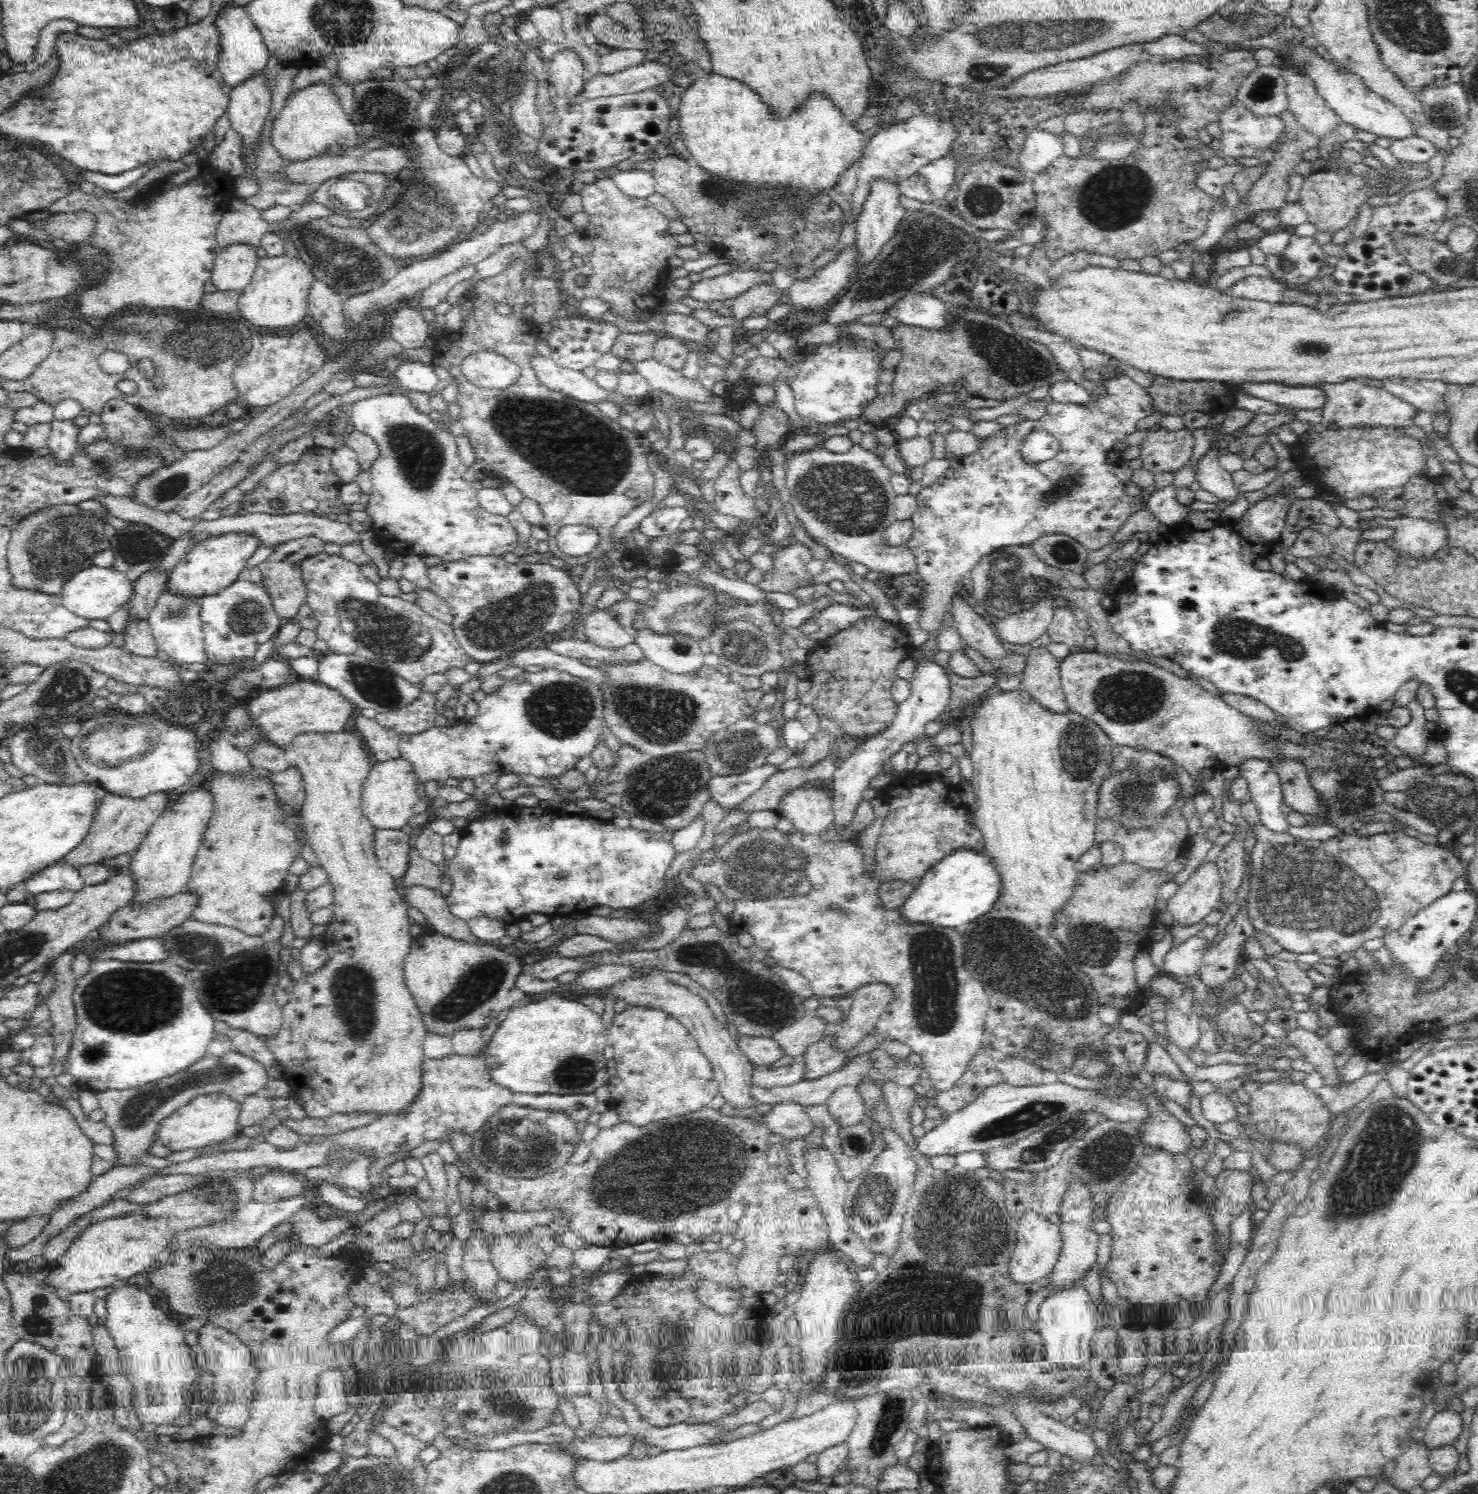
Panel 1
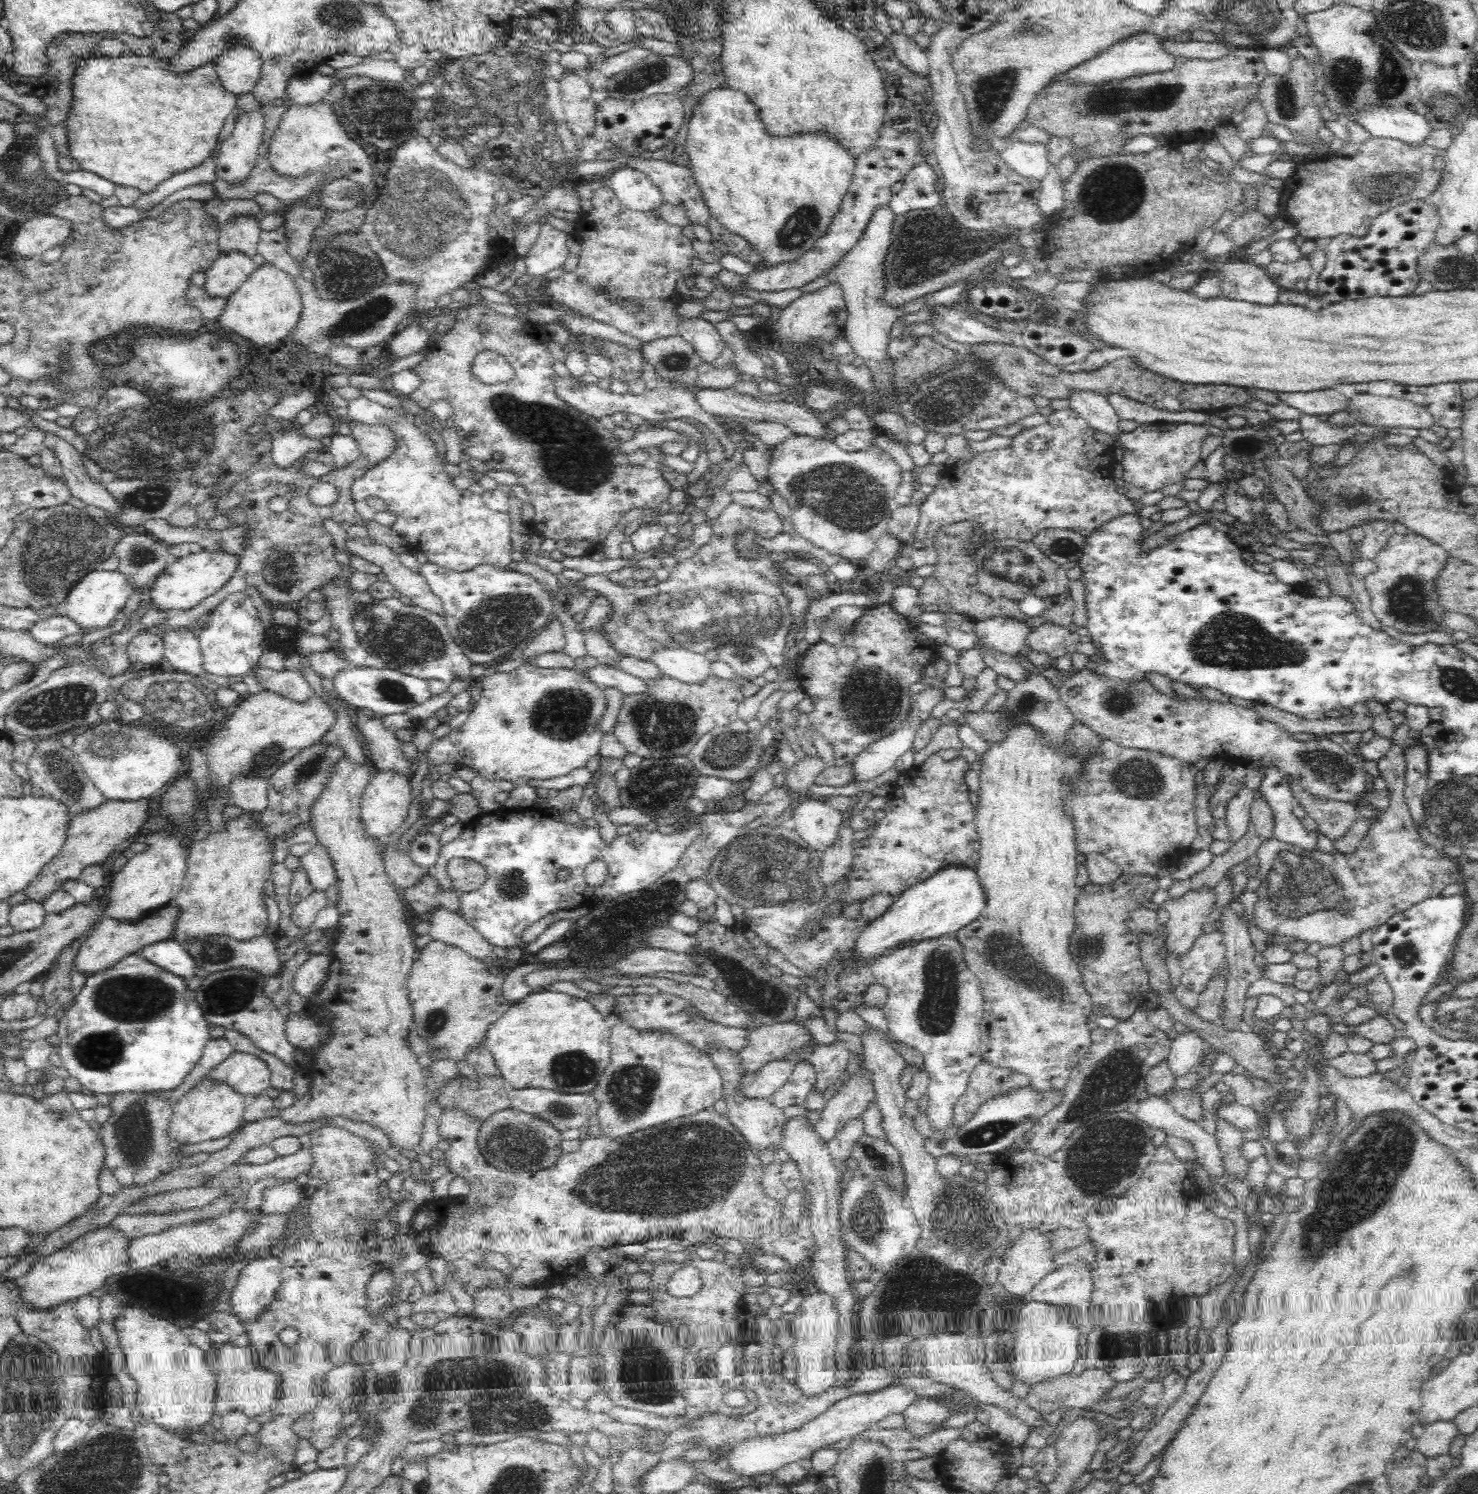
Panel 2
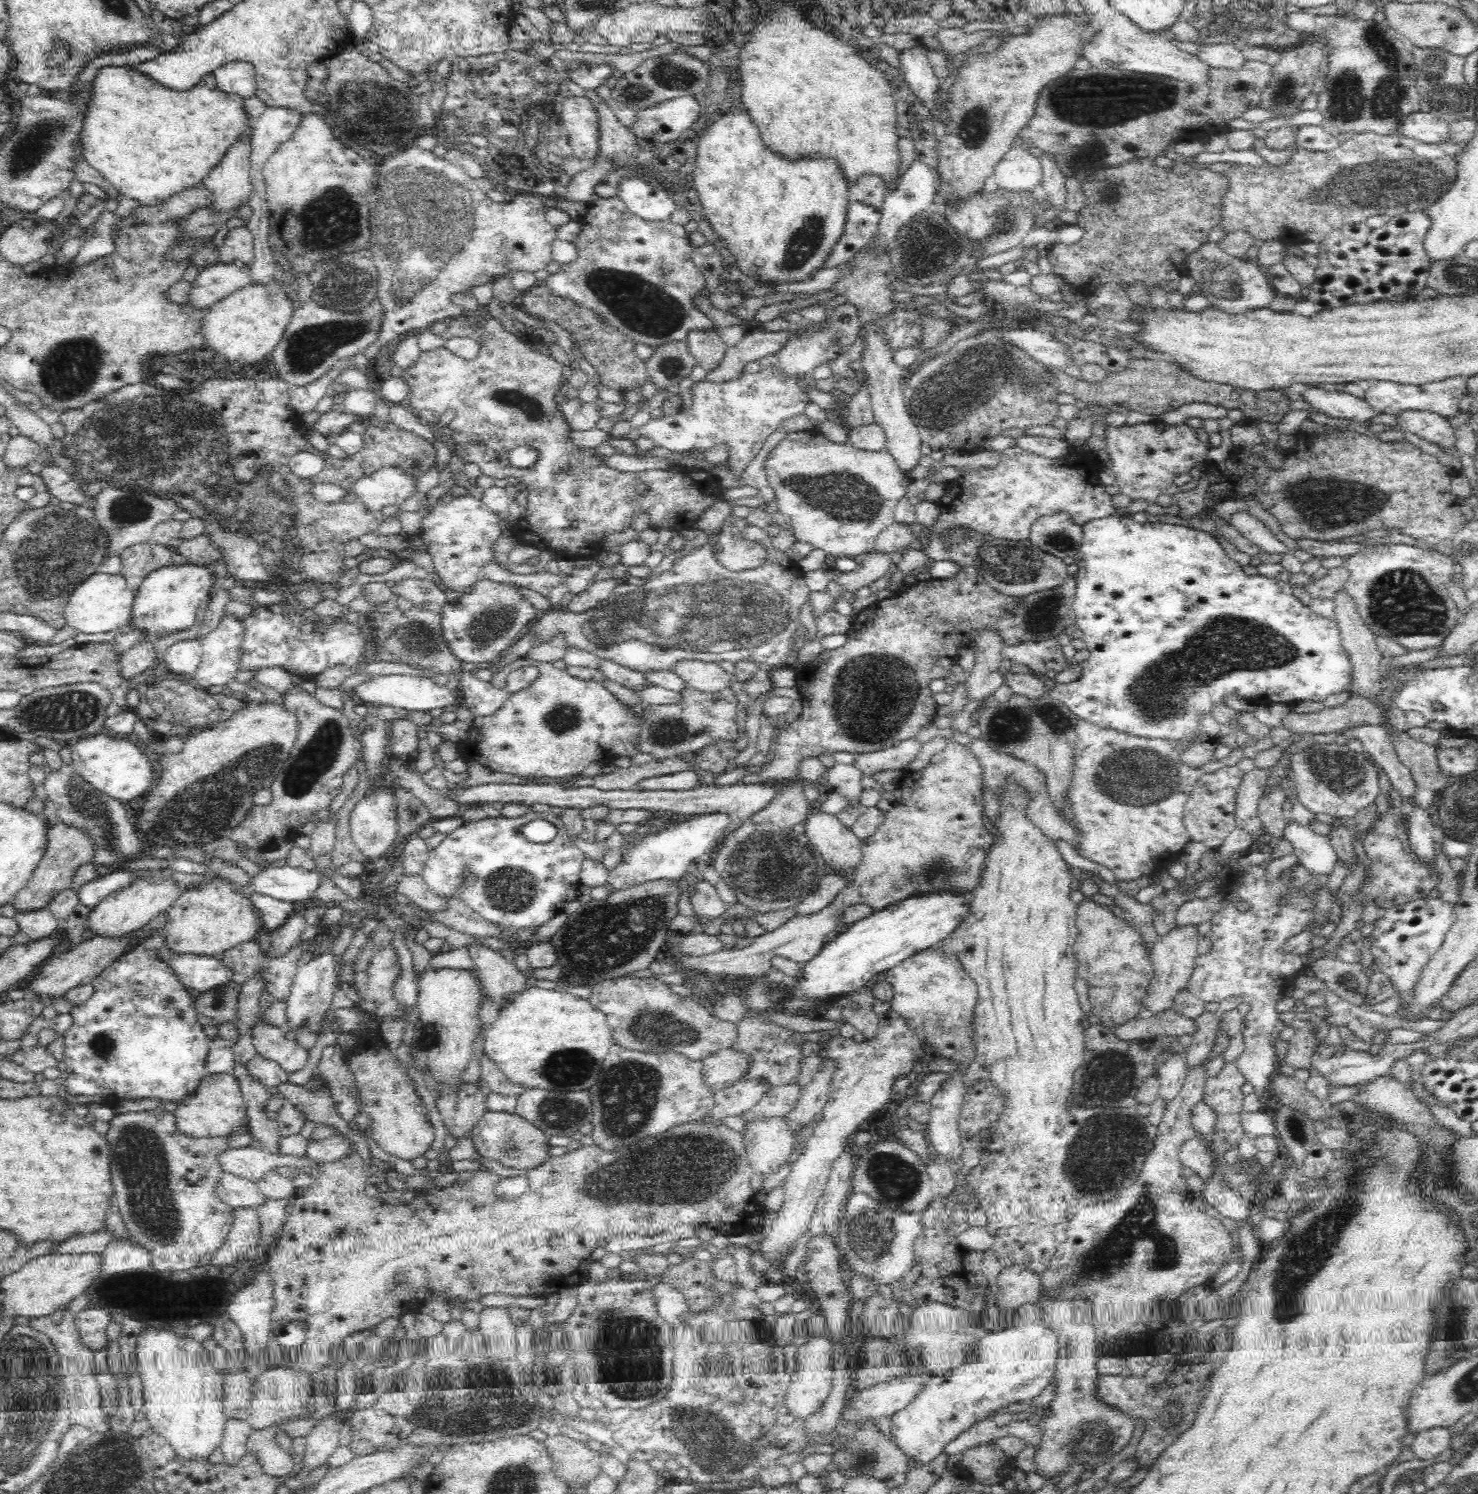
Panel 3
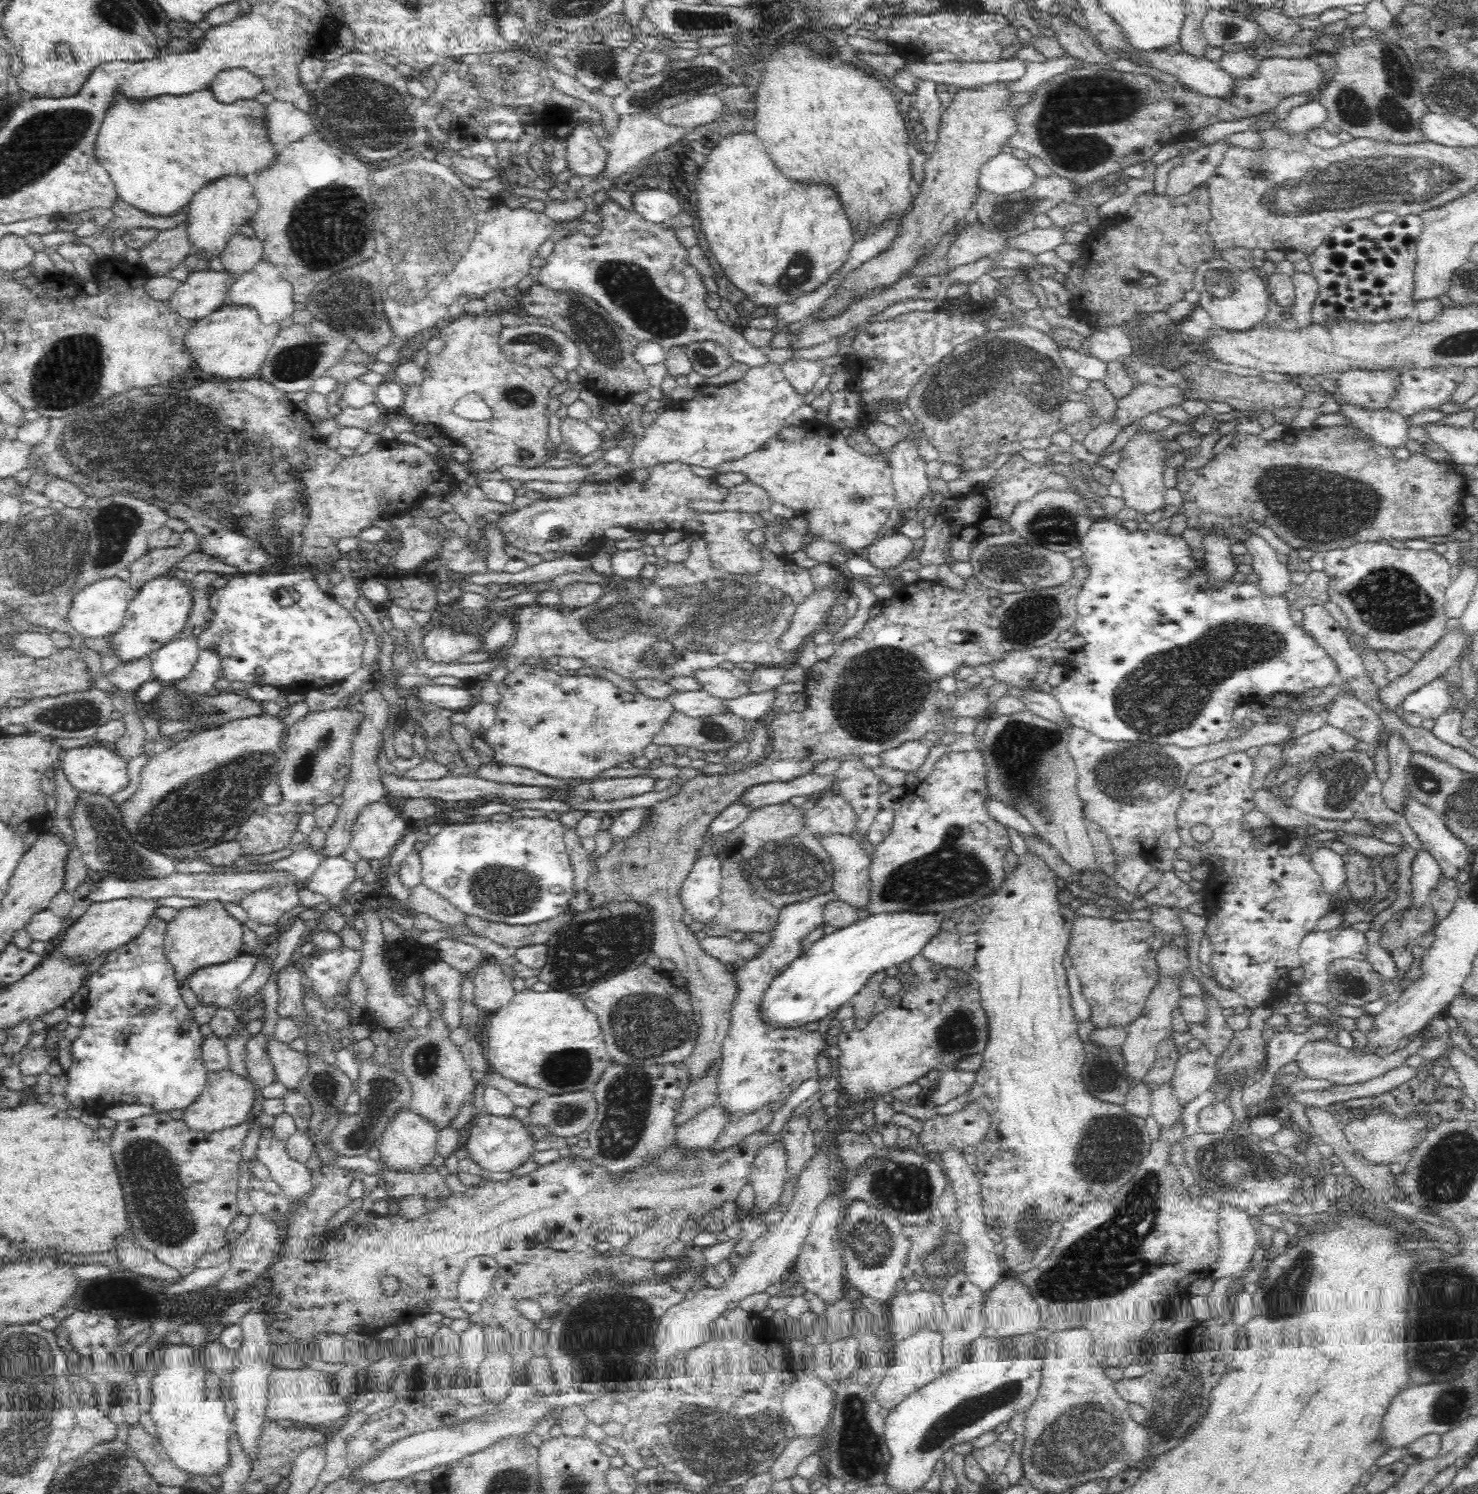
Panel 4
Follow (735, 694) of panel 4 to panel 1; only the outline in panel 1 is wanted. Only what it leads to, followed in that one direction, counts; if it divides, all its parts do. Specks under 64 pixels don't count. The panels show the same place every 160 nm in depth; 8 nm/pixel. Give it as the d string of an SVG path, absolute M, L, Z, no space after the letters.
M640 631L636 644L644 651L646 659L670 674L693 675L705 664L705 654L689 636L660 636Z

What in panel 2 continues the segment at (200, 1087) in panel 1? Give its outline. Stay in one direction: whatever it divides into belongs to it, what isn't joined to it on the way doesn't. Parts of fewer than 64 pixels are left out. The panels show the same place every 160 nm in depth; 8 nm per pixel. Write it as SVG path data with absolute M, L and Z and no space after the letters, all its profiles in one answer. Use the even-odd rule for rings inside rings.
M235 1051L218 1064L206 1078L226 1081L242 1095L261 1095L270 1088L271 1071L264 1059L245 1052ZM124 1092L110 1097L109 1106L112 1114L101 1125L100 1135L105 1148L105 1167L119 1180L123 1189L145 1188L160 1176L188 1166L188 1160L192 1158L192 1154L180 1152L179 1142L170 1137L167 1131L173 1111L172 1104L172 1101L162 1100L154 1093L148 1092Z

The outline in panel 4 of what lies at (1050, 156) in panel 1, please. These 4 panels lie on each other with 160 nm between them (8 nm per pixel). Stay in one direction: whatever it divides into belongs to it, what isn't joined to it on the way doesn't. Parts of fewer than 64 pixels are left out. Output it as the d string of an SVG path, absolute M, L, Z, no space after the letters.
M1004 149L979 166L977 188L981 192L987 192L994 196L1004 196L1004 194L1028 188L1035 178L1035 172L1025 163L1025 159L1018 159L1011 151Z

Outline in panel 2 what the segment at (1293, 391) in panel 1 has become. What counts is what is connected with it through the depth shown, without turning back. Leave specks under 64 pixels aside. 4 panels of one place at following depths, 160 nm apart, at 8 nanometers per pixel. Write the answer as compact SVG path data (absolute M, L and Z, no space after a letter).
M1319 389L1311 392L1282 392L1279 400L1297 408L1301 414L1310 416L1332 416L1342 410L1350 410L1350 401L1341 392L1333 389Z

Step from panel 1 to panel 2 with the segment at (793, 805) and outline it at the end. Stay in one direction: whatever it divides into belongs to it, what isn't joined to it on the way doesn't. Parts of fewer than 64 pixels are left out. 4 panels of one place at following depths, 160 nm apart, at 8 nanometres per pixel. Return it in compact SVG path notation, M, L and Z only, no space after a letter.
M809 797L794 810L790 825L809 848L824 854L841 838L844 820L843 813L830 806L826 799Z

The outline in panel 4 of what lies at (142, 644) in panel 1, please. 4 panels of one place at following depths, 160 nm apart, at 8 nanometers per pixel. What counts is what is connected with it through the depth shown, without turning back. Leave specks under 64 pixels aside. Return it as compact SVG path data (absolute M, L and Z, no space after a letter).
M151 655L144 656L136 662L121 664L107 674L108 680L122 693L134 694L144 682L154 680L151 671Z

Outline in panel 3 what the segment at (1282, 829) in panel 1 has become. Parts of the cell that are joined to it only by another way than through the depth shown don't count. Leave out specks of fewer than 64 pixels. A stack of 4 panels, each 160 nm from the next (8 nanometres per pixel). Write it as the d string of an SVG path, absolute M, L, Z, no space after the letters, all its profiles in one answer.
M1291 820L1284 839L1293 845L1294 854L1303 868L1323 880L1332 874L1338 856L1328 836L1315 834L1308 827Z

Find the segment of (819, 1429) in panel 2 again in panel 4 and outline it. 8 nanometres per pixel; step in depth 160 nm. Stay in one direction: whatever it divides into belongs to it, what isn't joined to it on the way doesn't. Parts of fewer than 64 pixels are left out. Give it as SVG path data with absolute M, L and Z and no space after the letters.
M919 1326L908 1338L893 1342L891 1353L893 1363L887 1366L886 1376L874 1394L880 1407L889 1411L915 1390L940 1378L944 1372L942 1348L943 1334L939 1330L931 1330L931 1326Z

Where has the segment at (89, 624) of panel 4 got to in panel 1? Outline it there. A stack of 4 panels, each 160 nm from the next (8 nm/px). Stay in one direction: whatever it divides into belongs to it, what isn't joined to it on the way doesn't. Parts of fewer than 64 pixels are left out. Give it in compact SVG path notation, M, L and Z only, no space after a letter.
M96 565L78 572L76 576L69 578L64 584L61 593L64 606L80 618L88 620L108 620L118 608L128 603L134 592L133 583L123 572L118 572L112 565L108 567L98 567Z

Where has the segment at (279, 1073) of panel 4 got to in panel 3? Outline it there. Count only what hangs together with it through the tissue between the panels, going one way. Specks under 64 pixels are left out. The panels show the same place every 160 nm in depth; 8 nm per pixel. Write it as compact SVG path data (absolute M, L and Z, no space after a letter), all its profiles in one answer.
M261 1018L254 1024L252 1028L252 1043L256 1047L256 1052L262 1058L272 1060L278 1064L284 1072L287 1074L295 1074L302 1070L306 1066L306 1059L308 1058L308 1049L303 1048L297 1042L292 1042L285 1037L285 1029L283 1027L272 1026L271 1024L266 1024Z

